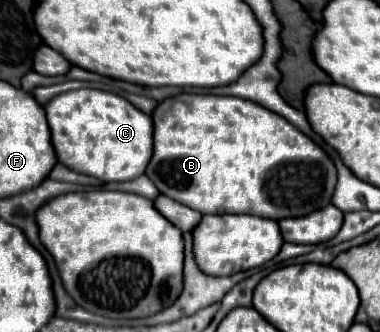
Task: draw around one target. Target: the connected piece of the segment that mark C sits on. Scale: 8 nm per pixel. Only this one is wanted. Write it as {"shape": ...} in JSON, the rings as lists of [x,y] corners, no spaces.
{"shape":[[[83,88],[83,90],[73,90],[67,94],[55,96],[45,106],[45,112],[47,112],[51,142],[55,146],[57,158],[67,168],[87,176],[95,176],[103,182],[123,182],[123,180],[133,180],[145,174],[145,166],[149,164],[149,158],[153,154],[153,120],[151,116],[143,114],[125,98],[111,92],[103,92],[103,90]]]}

